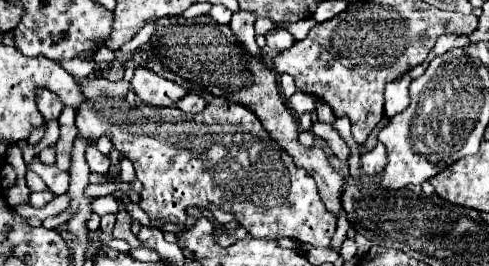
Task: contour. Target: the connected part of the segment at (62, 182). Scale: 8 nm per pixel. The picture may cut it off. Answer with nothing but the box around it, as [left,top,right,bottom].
[28,157,70,195]

